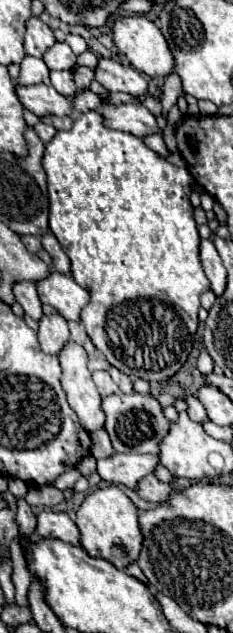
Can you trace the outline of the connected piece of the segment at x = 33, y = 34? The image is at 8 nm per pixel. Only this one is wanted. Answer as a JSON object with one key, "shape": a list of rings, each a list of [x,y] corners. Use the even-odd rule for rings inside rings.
{"shape":[[[30,18],[26,22],[26,36],[24,36],[24,50],[28,56],[42,56],[54,44],[54,34],[48,24],[40,18]]]}

